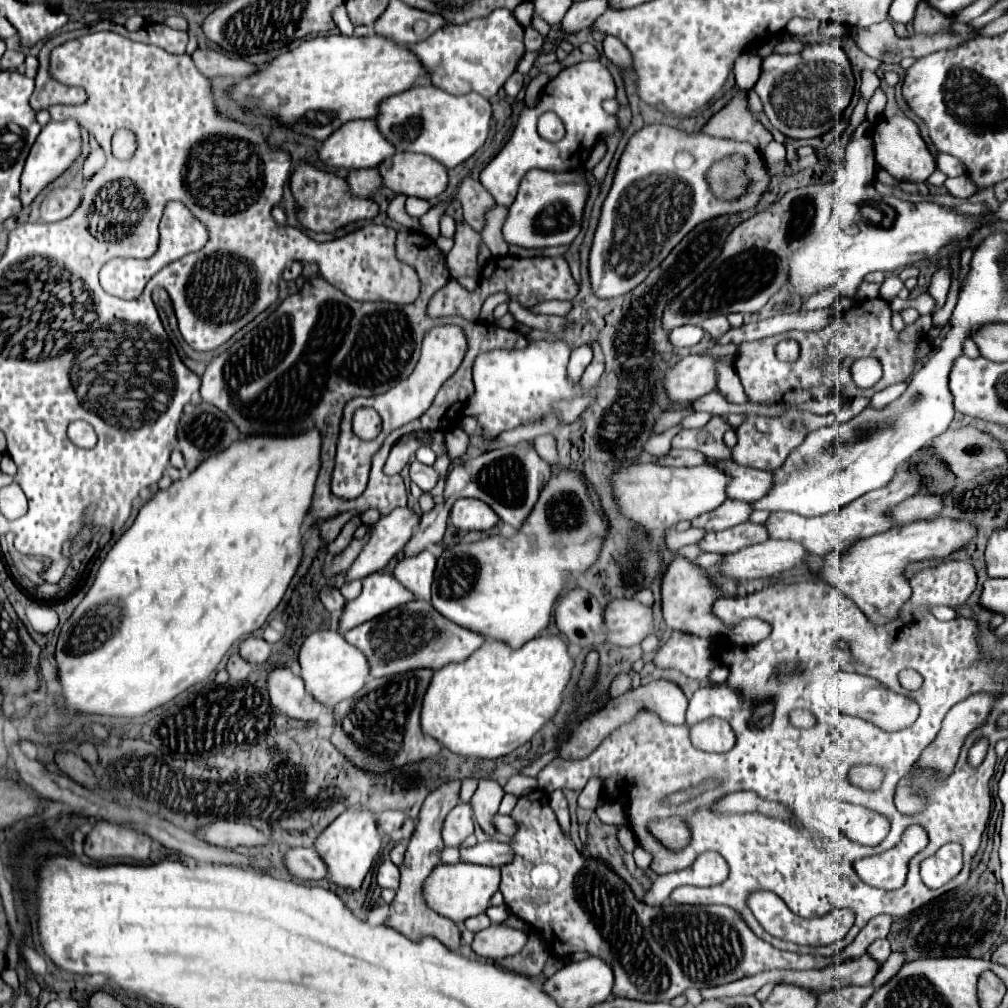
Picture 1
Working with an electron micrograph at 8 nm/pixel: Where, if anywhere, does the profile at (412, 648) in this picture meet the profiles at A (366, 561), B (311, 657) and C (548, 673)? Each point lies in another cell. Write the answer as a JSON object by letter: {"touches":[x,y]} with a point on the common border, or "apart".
{"A":"apart","B":{"touches":[358,649]},"C":{"touches":[464,659]}}

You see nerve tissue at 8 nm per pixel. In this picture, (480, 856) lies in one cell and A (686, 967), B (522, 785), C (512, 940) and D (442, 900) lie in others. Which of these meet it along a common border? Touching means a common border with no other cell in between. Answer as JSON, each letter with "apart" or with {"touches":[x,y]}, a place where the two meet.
{"A":{"touches":[513,858]},"B":"apart","C":"apart","D":{"touches":[481,864]}}

